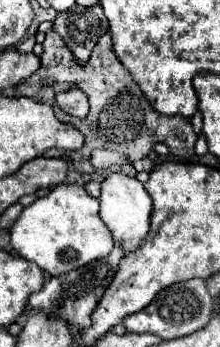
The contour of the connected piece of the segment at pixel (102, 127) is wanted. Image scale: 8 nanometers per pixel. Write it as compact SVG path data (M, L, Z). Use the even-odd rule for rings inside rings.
M50 29L44 39L42 67L34 75L30 75L26 81L16 85L16 97L32 97L40 103L50 105L54 109L58 121L74 125L84 135L84 147L80 151L54 149L54 151L44 153L46 157L70 159L72 167L78 173L90 173L90 175L96 173L98 175L98 171L92 169L92 163L90 163L92 149L114 149L114 151L122 153L128 161L138 161L138 159L144 159L156 143L164 143L164 145L168 145L170 153L180 157L182 161L194 161L194 157L196 157L194 143L198 137L192 129L192 123L186 117L162 115L162 113L154 111L150 107L150 103L146 103L146 97L142 95L142 91L138 91L138 85L130 79L130 73L126 71L126 67L122 67L122 63L118 63L116 55L112 51L112 39L108 33L100 37L100 41L96 43L86 65L78 65L74 61L74 55L66 47L64 39L54 29ZM46 77L52 77L56 81L54 87L42 85L42 79L46 79ZM72 87L82 89L90 99L90 113L86 119L74 119L74 117L66 115L60 107L56 107L56 99L54 99L56 93L68 91Z

